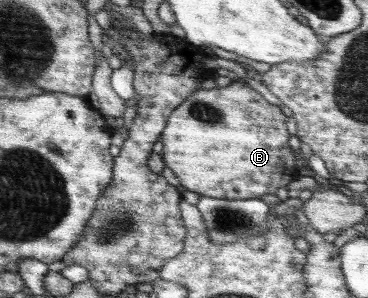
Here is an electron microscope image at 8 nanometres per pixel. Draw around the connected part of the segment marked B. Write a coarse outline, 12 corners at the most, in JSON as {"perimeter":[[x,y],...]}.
{"perimeter":[[238,79],[168,116],[163,160],[200,196],[299,177],[286,110]]}

